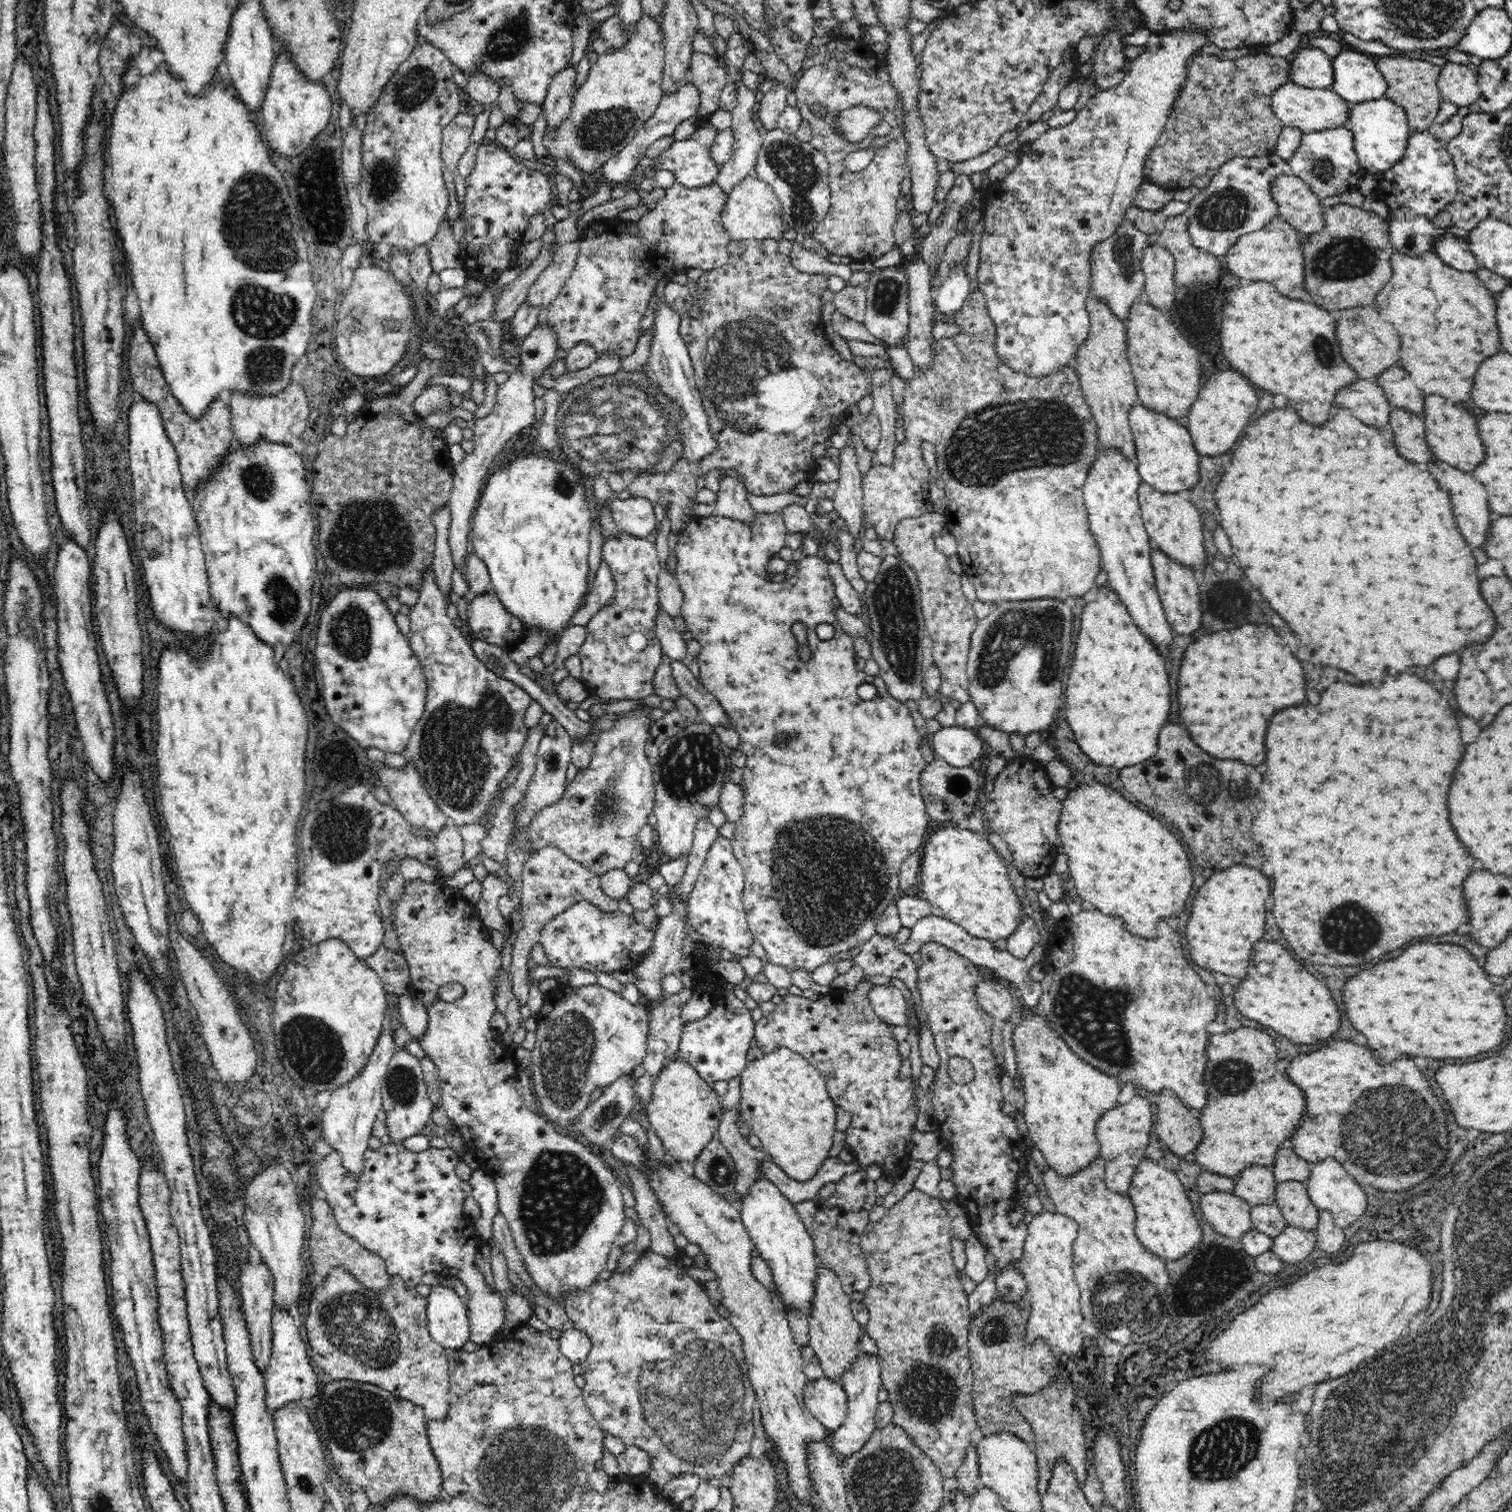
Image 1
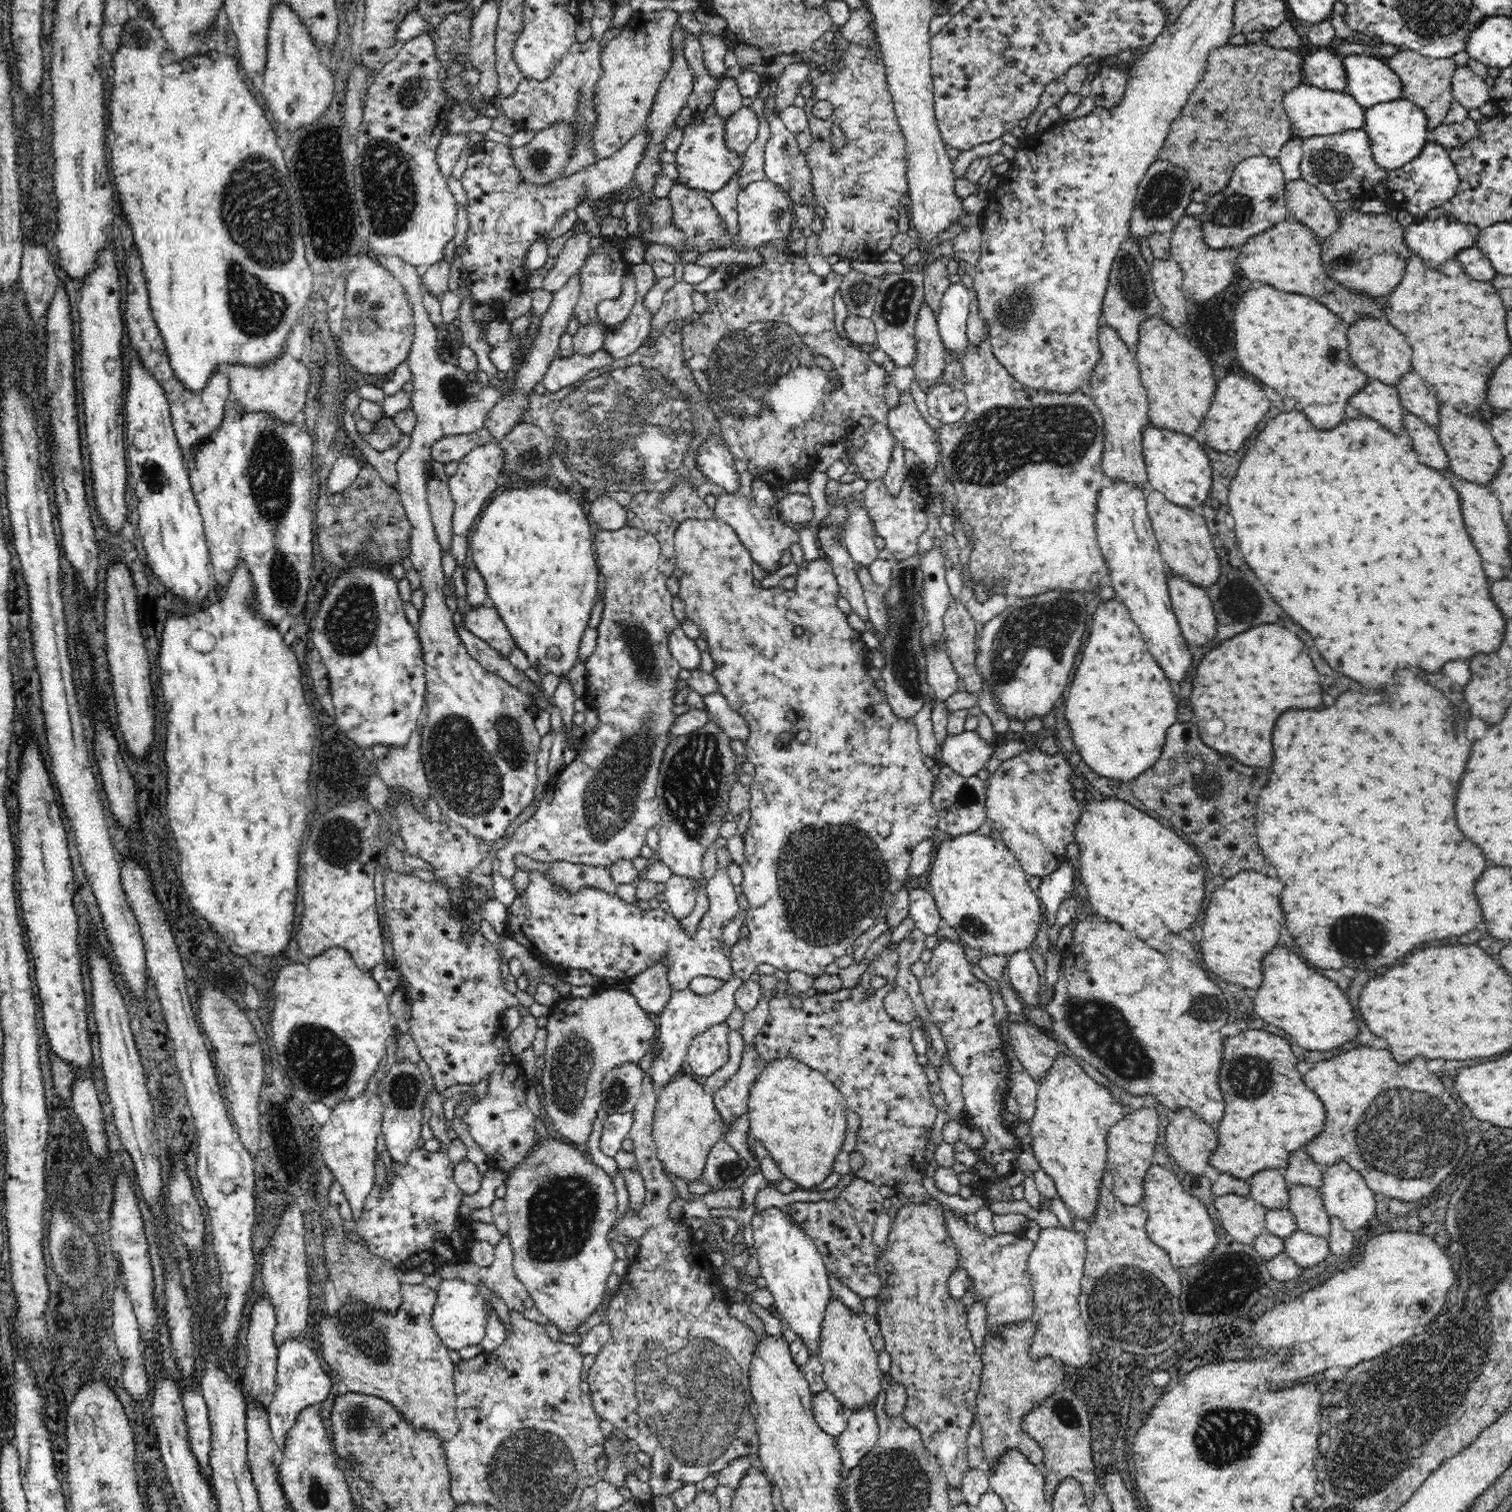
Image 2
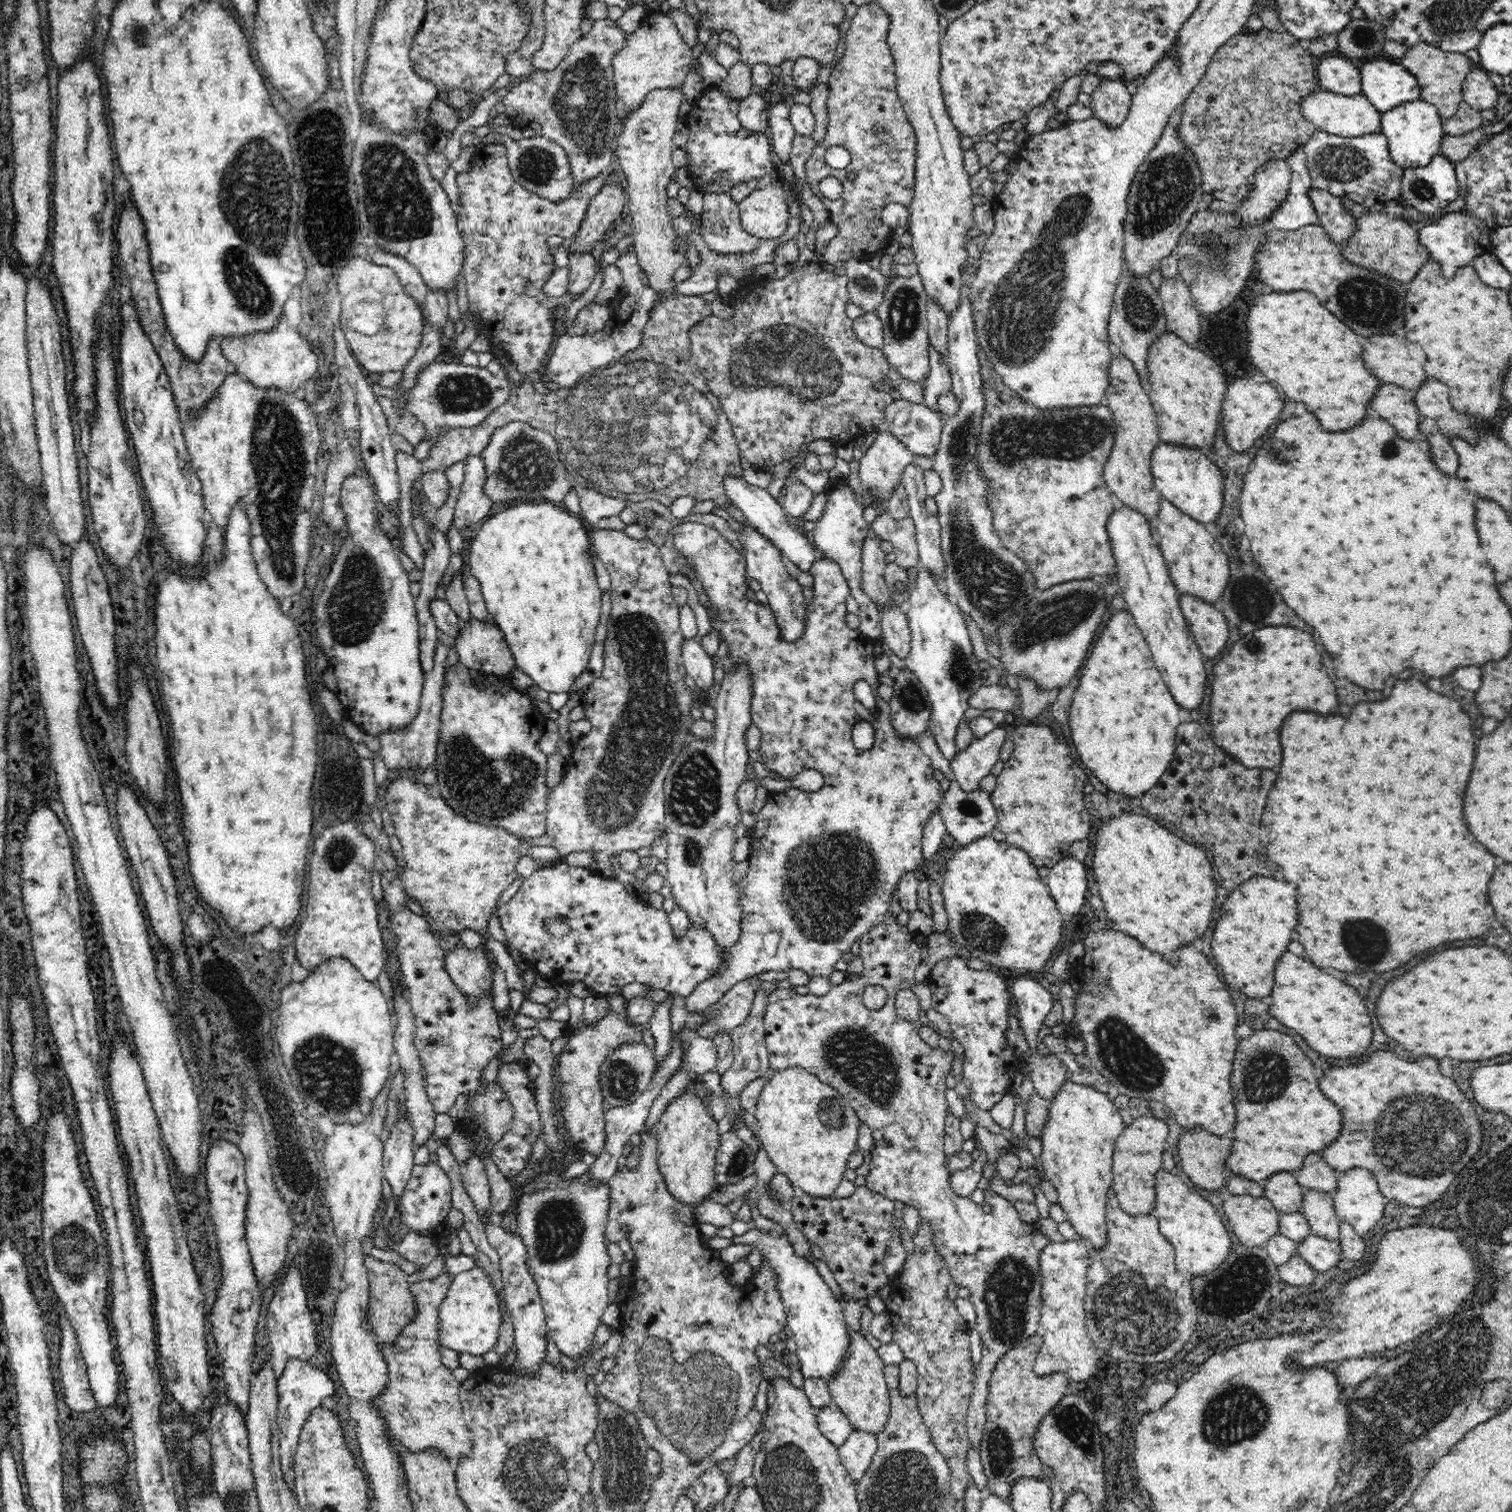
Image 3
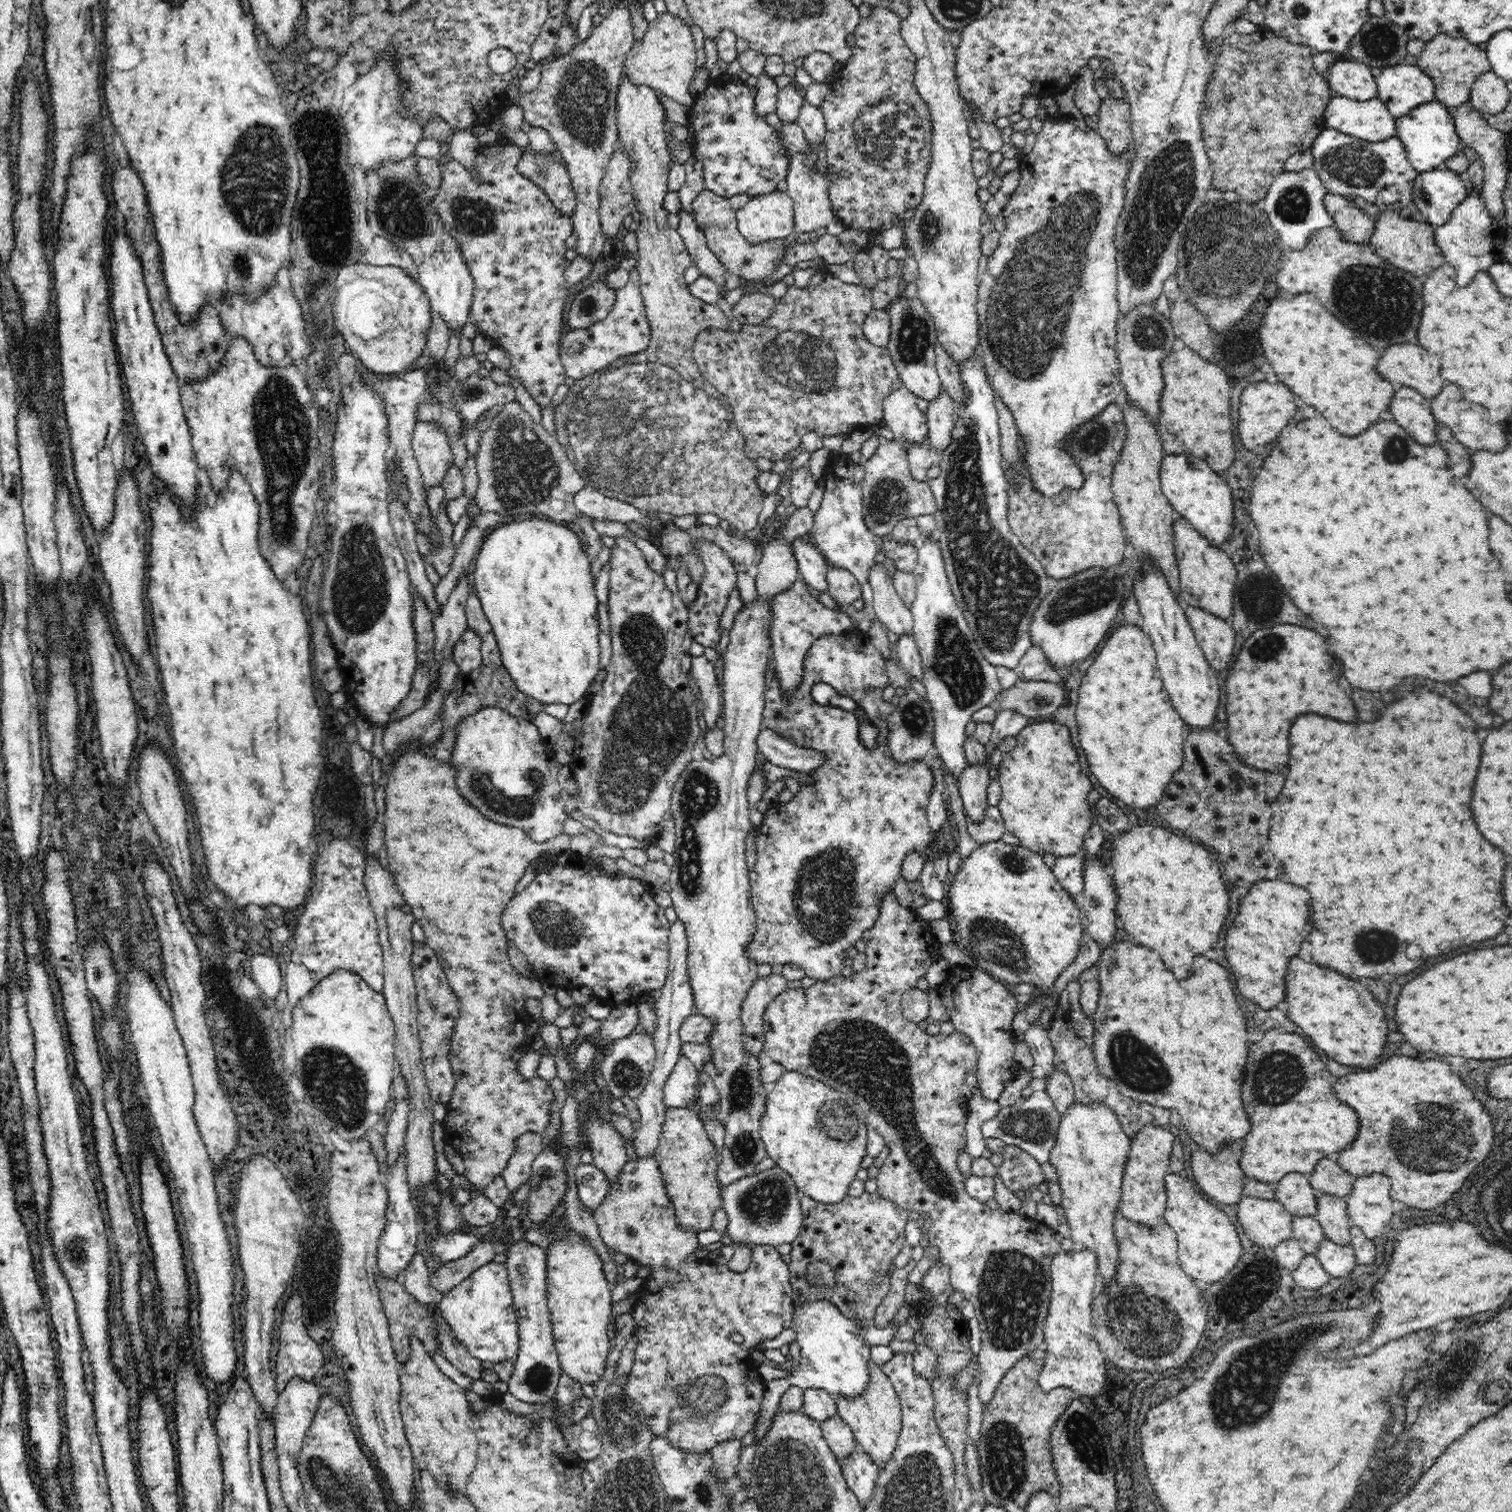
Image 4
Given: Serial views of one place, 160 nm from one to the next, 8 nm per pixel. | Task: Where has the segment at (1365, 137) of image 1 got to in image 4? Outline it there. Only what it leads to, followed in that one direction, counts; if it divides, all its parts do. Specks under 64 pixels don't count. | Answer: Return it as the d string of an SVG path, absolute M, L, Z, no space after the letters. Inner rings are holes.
M1438 100L1412 107L1406 115L1395 118L1394 126L1395 136L1402 141L1407 160L1419 173L1444 167L1446 160L1463 148L1449 109Z

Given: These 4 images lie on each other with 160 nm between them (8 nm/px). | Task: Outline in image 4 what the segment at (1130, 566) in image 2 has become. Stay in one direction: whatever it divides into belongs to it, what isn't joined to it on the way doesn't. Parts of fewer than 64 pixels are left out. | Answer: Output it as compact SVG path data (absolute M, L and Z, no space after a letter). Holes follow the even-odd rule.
M1160 567L1158 570L1150 570L1144 578L1134 582L1134 594L1144 618L1140 628L1150 637L1156 652L1157 667L1160 668L1174 708L1178 710L1178 714L1182 714L1182 720L1188 724L1188 728L1207 728L1214 722L1220 704L1220 682L1196 640L1184 604L1173 593Z

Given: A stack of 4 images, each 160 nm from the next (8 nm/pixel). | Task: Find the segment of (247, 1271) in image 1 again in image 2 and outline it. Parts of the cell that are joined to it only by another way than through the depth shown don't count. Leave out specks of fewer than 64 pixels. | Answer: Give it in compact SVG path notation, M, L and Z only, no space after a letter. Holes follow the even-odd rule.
M268 1302L256 1306L250 1316L246 1334L248 1364L245 1373L250 1389L250 1398L260 1399L267 1409L275 1390L277 1372L277 1343L274 1333L277 1326L273 1306Z

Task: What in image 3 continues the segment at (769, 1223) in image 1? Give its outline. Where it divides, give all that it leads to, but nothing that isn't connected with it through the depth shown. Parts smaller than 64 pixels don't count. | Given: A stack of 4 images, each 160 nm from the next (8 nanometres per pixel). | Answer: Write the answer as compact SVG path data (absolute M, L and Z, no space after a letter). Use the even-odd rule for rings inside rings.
M750 1230L744 1235L731 1235L731 1245L750 1245L756 1242L758 1250L771 1272L775 1274L775 1288L782 1298L787 1316L787 1325L792 1330L792 1338L797 1344L799 1369L805 1378L823 1378L828 1380L839 1367L847 1344L847 1324L842 1306L836 1300L830 1286L808 1262L806 1258L794 1256L792 1244L784 1236L770 1236L764 1230Z

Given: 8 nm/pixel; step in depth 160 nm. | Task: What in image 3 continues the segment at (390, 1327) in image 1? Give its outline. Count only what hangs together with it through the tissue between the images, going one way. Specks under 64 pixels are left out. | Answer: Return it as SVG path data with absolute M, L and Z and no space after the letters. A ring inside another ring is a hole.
M445 1270L432 1280L422 1279L409 1284L416 1313L398 1332L398 1338L391 1343L377 1342L386 1361L387 1382L370 1402L410 1451L438 1448L446 1458L455 1462L460 1455L471 1453L472 1434L458 1401L460 1383L441 1361L438 1314L452 1278L453 1275Z

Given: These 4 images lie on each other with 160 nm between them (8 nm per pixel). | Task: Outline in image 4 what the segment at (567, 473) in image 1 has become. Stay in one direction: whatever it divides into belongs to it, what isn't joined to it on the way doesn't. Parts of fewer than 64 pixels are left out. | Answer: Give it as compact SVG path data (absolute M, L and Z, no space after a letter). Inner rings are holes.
M530 518L530 520L520 520L520 522L512 522L506 524L494 532L490 532L490 536L485 536L484 544L476 556L476 564L474 564L474 591L481 600L484 614L487 616L492 627L492 632L497 640L498 648L501 650L501 659L506 670L512 675L514 683L518 686L518 691L524 695L540 702L542 705L564 704L570 706L579 699L587 697L588 687L590 687L596 678L596 674L600 670L600 652L599 630L600 621L598 618L597 608L599 606L598 599L594 590L594 581L590 575L590 560L582 548L580 538L566 526L558 526L554 522L548 520L538 520L538 518Z

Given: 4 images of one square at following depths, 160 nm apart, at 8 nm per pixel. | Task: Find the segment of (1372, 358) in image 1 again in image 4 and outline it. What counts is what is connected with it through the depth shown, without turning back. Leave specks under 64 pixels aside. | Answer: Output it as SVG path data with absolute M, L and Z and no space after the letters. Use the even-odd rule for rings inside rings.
M1396 344L1394 348L1382 352L1378 370L1386 380L1396 382L1399 387L1410 387L1432 399L1446 386L1444 380L1438 378L1438 366L1440 358L1432 356L1422 346Z

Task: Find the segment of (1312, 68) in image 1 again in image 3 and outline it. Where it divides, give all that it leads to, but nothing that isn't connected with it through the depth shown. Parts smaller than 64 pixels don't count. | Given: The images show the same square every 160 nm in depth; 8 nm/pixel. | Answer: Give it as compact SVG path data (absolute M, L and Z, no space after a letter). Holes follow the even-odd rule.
M1329 56L1318 59L1315 76L1320 88L1334 94L1354 95L1361 92L1358 66L1347 57Z

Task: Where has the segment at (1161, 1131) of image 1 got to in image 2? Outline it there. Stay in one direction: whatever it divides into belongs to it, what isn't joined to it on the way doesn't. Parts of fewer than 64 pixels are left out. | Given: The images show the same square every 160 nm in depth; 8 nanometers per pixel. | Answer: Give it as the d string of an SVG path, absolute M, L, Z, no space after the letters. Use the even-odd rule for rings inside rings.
M1178 1108L1169 1114L1166 1133L1161 1140L1172 1160L1172 1165L1184 1173L1205 1176L1208 1156L1214 1151L1218 1134L1212 1124L1189 1108Z

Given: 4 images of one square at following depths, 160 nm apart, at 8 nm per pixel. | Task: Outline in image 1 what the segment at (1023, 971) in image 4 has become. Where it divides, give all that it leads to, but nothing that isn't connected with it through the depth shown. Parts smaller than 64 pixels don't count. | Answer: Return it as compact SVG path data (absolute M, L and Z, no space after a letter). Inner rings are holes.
M953 824L932 834L923 851L918 877L922 887L922 900L930 905L934 915L947 918L959 924L968 934L992 943L1006 939L1012 932L1016 932L1024 914L1022 904L1008 877L1007 863L998 855L986 836L970 830L960 830Z

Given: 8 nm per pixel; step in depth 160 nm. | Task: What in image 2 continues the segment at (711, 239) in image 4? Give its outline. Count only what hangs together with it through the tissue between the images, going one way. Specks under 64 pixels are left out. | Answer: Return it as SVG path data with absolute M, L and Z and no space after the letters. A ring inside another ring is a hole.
M735 173L727 180L726 186L716 192L709 193L709 199L716 208L716 213L724 221L726 231L730 235L738 234L738 225L736 223L736 202L740 190L738 177L738 173Z

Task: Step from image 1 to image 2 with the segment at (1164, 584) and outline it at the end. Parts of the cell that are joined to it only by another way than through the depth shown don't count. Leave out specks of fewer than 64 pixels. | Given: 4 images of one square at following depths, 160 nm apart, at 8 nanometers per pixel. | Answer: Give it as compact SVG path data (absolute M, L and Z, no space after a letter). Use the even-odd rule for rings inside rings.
M1168 572L1166 586L1183 636L1192 646L1206 646L1216 636L1216 616L1204 588Z

